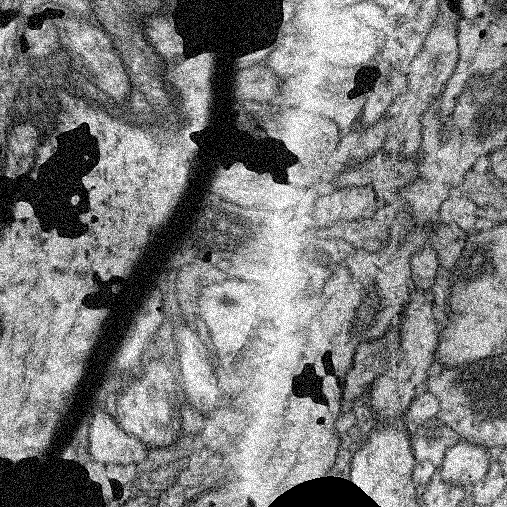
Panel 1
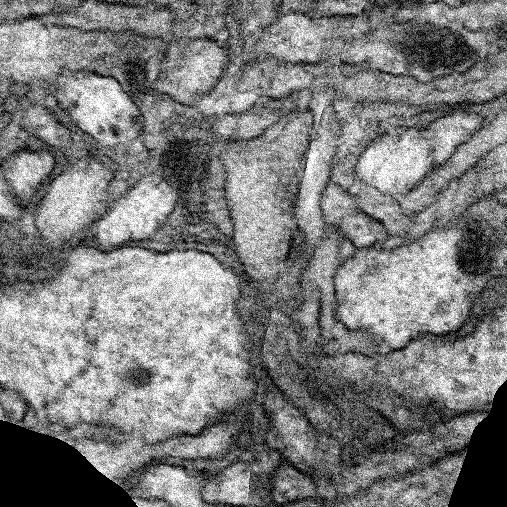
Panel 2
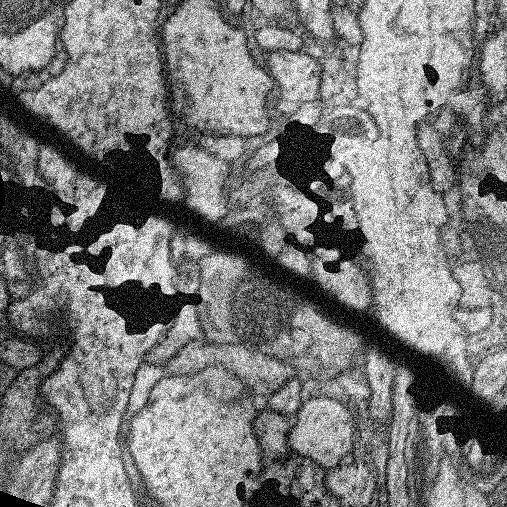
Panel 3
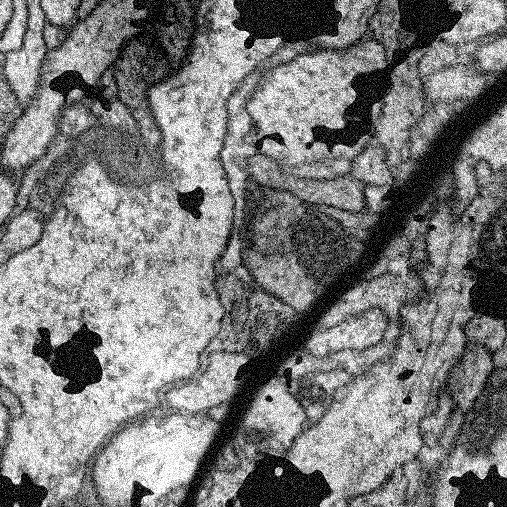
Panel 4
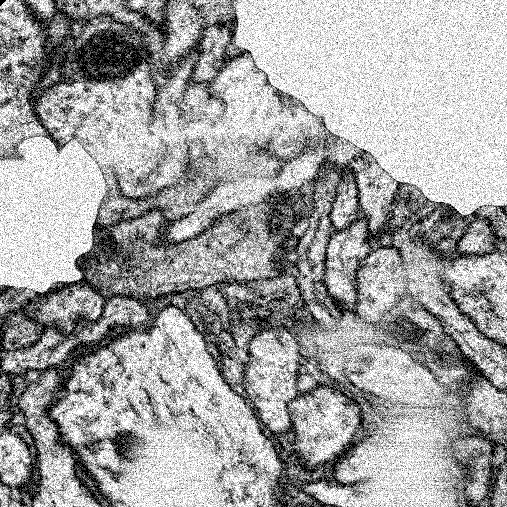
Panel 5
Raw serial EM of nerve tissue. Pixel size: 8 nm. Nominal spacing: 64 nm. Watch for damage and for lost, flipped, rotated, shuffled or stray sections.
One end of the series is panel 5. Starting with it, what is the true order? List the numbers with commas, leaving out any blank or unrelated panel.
5, 2, 1, 4, 3

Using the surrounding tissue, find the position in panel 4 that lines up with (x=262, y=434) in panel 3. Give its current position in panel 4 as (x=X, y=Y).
(x=367, y=156)

